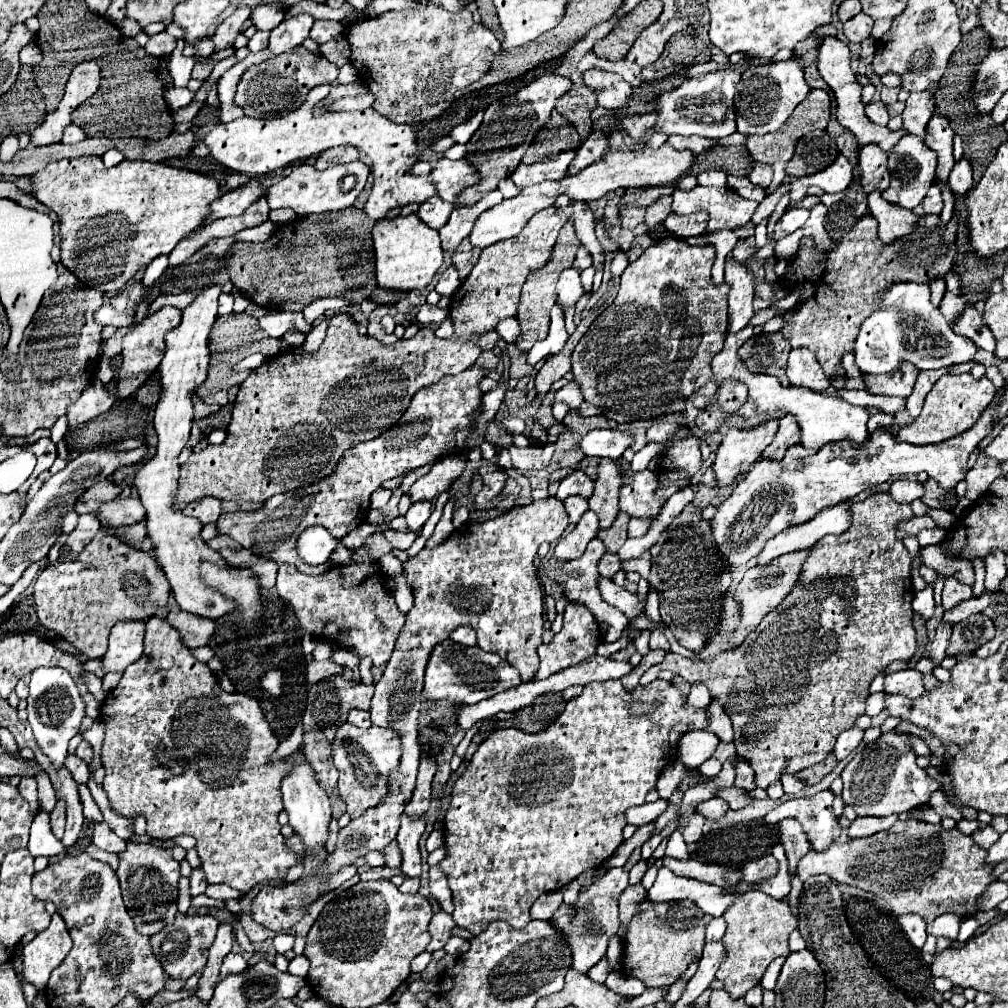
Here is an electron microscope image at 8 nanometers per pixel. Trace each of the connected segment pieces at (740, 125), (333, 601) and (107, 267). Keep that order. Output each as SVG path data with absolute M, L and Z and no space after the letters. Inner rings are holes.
M797 60L773 62L763 66L749 68L741 82L737 84L735 94L735 114L737 114L737 132L741 134L767 134L781 128L781 124L791 116L791 112L805 100L809 86L803 78L803 68Z
M359 548L353 550L353 564L333 566L319 576L301 574L287 564L279 566L277 590L293 606L301 630L311 632L319 640L331 640L337 646L351 648L359 658L369 656L375 666L381 666L391 658L397 634L405 622L405 614L397 610L383 580L379 564L365 548Z
M81 156L81 158L65 158L65 160L57 160L57 162L49 162L43 170L39 170L37 174L31 176L31 194L41 202L45 204L47 208L51 208L57 218L59 218L59 224L61 224L61 264L71 270L85 286L89 288L97 288L99 292L119 292L135 274L139 268L145 268L153 258L161 256L161 254L169 254L175 244L189 232L193 232L195 228L199 228L205 218L209 216L209 204L213 200L217 200L219 196L219 184L209 178L209 176L203 176L203 174L197 174L197 172L191 172L191 170L181 170L181 168L173 168L173 166L167 166L167 164L153 164L153 162L131 162L131 160L123 160L121 164L113 166L113 168L105 168L103 166L103 160L99 156Z

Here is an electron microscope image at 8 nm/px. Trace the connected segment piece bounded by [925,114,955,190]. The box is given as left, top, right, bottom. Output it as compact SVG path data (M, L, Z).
M933 114L933 118L927 124L927 136L925 144L937 152L937 180L949 188L949 172L953 170L955 158L953 158L953 128L949 126L947 118L941 114Z

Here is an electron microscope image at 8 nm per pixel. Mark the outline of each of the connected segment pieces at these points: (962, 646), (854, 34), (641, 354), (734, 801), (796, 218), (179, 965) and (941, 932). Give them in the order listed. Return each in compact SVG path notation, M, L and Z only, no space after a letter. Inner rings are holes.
M973 614L965 622L953 626L953 634L949 638L947 656L959 656L975 652L979 646L989 642L995 636L993 620L987 614Z
M863 12L843 24L843 32L849 38L849 42L863 42L865 38L871 36L871 28L873 28L873 20Z
M665 238L625 268L615 302L597 316L571 356L575 382L581 384L589 404L601 408L605 416L619 424L653 420L671 412L683 412L685 402L713 378L711 360L723 348L727 336L729 294L729 284L713 284L713 262L713 246L691 246L677 238Z
M729 788L729 790L721 790L719 792L719 796L729 804L729 808L733 808L733 810L739 810L739 808L743 808L743 806L747 806L749 802L751 802L751 798L745 794L745 790L741 790L741 788Z
M791 208L783 218L781 218L781 226L783 226L783 230L785 232L795 232L795 230L799 230L805 222L807 222L807 218L809 218L809 210L803 210L803 208Z
M182 915L175 918L170 930L177 930L177 938L179 942L177 944L167 944L163 940L165 932L157 932L151 936L151 944L153 944L153 952L157 954L163 970L171 976L171 978L177 978L177 980L187 980L191 978L195 972L199 972L205 962L207 962L207 956L209 956L209 948L215 940L215 934L217 934L217 918L213 916L189 916ZM171 950L179 950L179 952L171 952Z
M945 914L941 918L935 918L931 924L927 924L927 934L939 938L949 938L951 942L957 940L957 934L959 934L959 922L961 918L955 918L955 914Z

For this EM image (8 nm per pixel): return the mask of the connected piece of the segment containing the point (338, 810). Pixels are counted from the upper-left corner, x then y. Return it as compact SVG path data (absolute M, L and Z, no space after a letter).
M331 676L327 680L313 684L307 694L307 708L305 708L305 716L303 716L303 752L307 756L307 762L317 770L321 788L327 790L327 796L331 800L331 808L333 808L333 818L339 818L345 814L345 802L337 794L339 772L333 766L331 750L329 750L329 742L333 742L333 726L337 726L337 722L347 722L347 716L353 708L369 710L373 690L375 690L375 686L365 686L361 682L345 680L341 676Z

